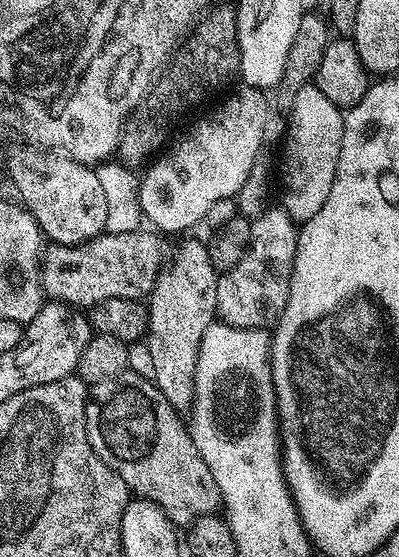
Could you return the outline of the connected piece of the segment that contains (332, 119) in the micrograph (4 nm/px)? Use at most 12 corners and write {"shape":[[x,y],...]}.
{"shape":[[315,83],[287,110],[284,201],[318,215],[338,171],[341,106]]}

